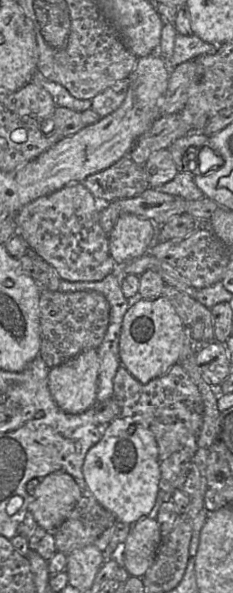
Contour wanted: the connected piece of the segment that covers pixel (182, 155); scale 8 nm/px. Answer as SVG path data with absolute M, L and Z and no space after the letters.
M189 133L176 139L167 149L171 153L178 172L200 175L198 152L205 146L210 147L209 136L203 133Z

